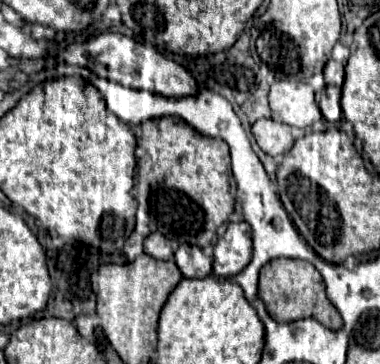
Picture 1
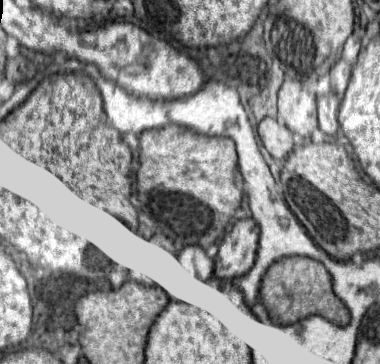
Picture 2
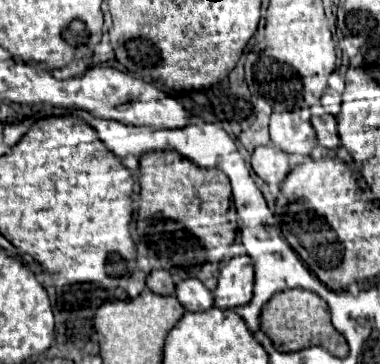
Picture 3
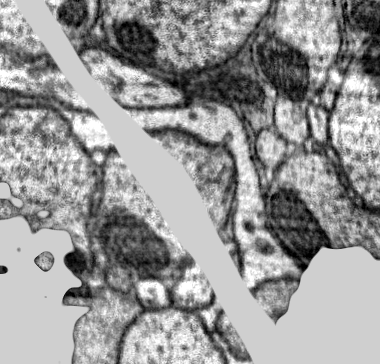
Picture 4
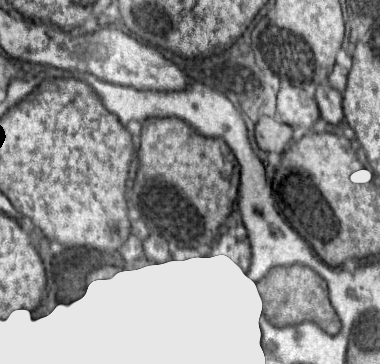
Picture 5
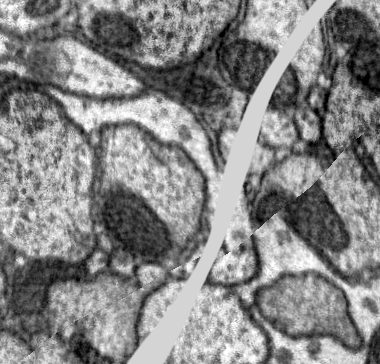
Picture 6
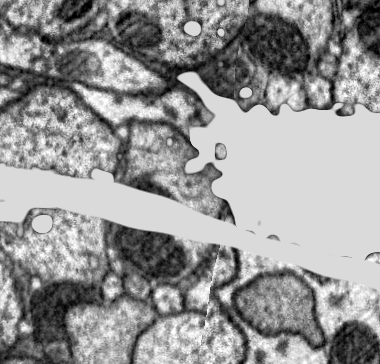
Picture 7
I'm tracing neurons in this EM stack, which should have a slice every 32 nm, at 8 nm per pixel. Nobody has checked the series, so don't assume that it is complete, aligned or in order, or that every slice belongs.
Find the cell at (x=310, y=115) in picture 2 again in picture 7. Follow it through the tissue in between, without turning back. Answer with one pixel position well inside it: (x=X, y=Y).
(x=285, y=95)

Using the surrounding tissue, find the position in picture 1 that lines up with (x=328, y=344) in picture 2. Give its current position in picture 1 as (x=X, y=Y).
(x=320, y=347)

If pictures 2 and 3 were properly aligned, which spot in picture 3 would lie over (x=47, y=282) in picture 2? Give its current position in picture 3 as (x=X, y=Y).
(x=69, y=291)

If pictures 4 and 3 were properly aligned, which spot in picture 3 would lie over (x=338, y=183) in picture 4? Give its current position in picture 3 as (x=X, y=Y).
(x=353, y=183)

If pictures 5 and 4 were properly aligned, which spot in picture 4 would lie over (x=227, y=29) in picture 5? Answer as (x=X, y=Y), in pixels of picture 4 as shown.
(x=222, y=41)

